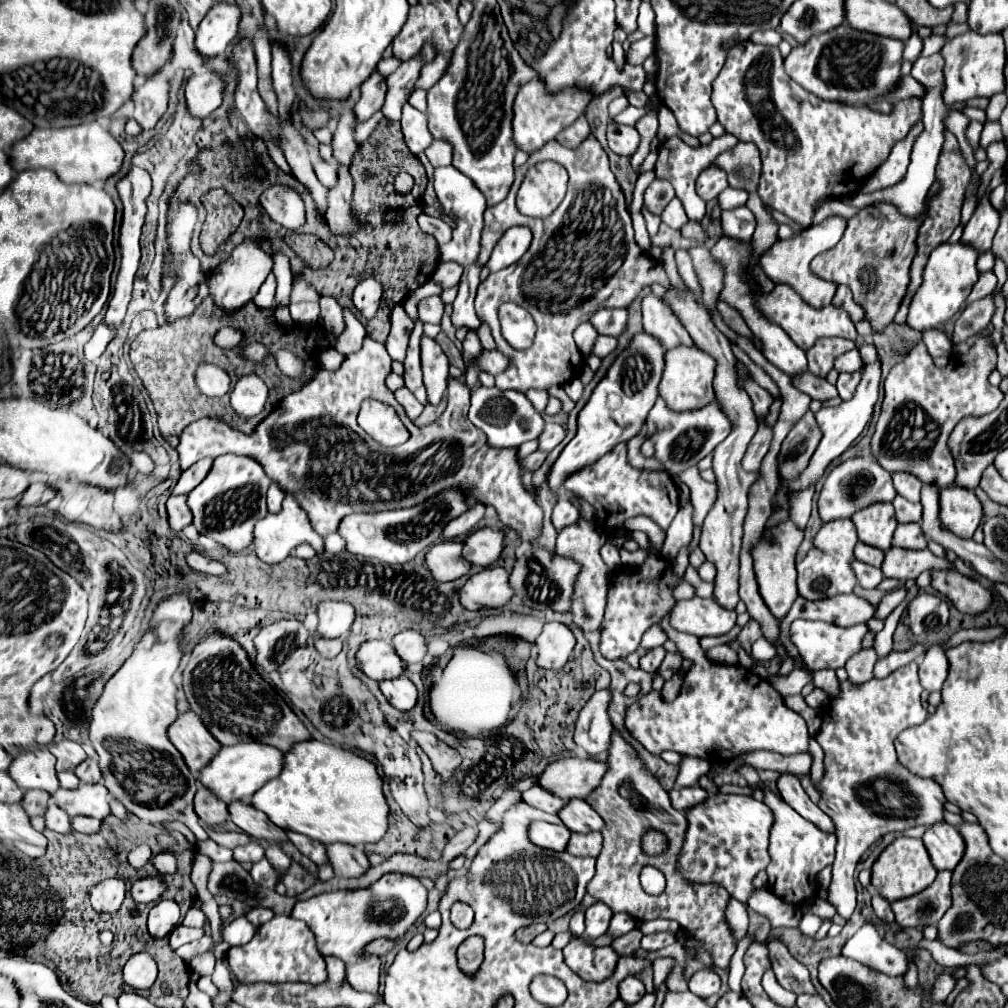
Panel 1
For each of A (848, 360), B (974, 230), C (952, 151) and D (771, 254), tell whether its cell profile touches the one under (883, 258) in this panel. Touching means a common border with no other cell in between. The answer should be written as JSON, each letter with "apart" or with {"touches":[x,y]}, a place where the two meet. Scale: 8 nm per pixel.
{"A":"apart","B":"apart","C":{"touches":[909,270]},"D":{"touches":[825,251]}}

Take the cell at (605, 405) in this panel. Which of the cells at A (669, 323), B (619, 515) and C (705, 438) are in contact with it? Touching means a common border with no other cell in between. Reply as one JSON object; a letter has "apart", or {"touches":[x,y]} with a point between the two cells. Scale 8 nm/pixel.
{"A":{"touches":[656,338]},"B":{"touches":[591,463]},"C":{"touches":[649,411]}}

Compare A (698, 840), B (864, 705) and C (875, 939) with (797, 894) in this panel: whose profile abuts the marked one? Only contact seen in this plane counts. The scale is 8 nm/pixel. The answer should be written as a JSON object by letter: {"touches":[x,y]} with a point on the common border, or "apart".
{"A":{"touches":[769,833]},"B":{"touches":[835,848]},"C":"apart"}

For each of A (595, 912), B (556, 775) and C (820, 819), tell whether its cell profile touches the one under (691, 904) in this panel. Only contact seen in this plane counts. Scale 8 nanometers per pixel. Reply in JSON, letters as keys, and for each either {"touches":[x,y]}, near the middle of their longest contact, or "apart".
{"A":{"touches":[607,905]},"B":{"touches":[600,781]},"C":"apart"}

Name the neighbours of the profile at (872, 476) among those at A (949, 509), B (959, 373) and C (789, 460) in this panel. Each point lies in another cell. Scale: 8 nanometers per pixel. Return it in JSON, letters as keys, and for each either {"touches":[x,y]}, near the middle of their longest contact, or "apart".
{"A":"apart","B":{"touches":[879,463]},"C":"apart"}

